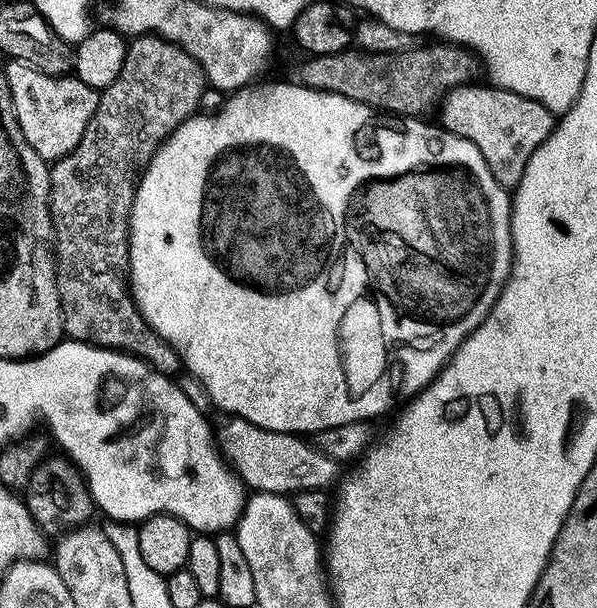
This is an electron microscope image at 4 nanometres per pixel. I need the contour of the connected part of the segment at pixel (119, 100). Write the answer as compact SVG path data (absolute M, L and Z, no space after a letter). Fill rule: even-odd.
M139 35L130 38L127 44L125 67L120 70L118 79L98 94L97 108L79 141L79 145L75 145L75 149L71 153L67 153L63 158L56 160L49 169L49 212L53 215L53 238L57 260L57 288L59 289L59 301L61 302L61 320L63 321L63 332L72 342L89 343L92 347L106 347L112 351L124 351L126 355L133 355L137 359L142 359L147 366L155 369L160 375L173 377L176 376L176 371L180 372L182 370L179 353L167 341L163 341L163 337L159 337L159 333L155 333L155 329L151 329L151 325L142 317L137 302L133 300L129 278L129 218L135 201L139 173L149 166L153 155L161 148L161 144L169 138L173 130L184 119L189 119L192 115L198 114L200 95L207 88L207 80L205 71L199 65L199 61L195 61L195 57L191 57L191 53L184 51L178 43L172 43L169 39L162 39L160 35Z

